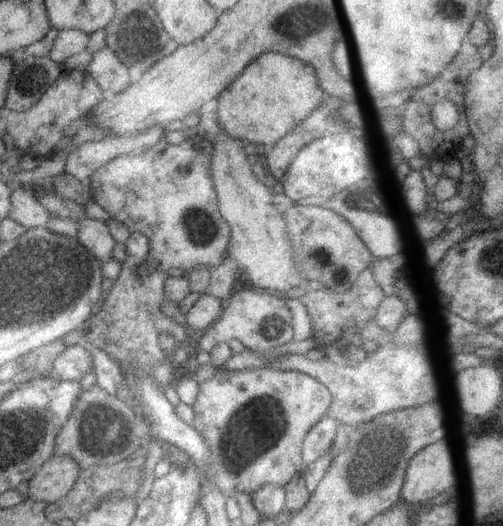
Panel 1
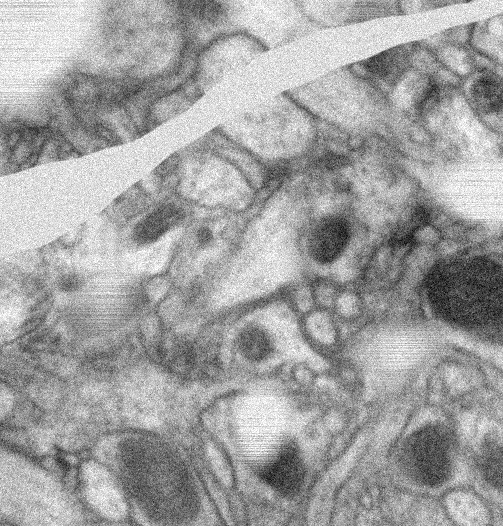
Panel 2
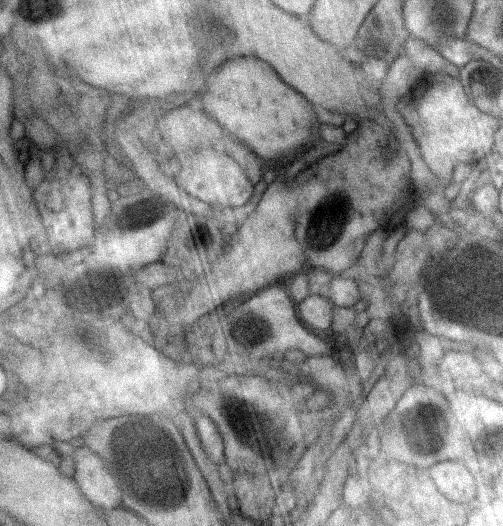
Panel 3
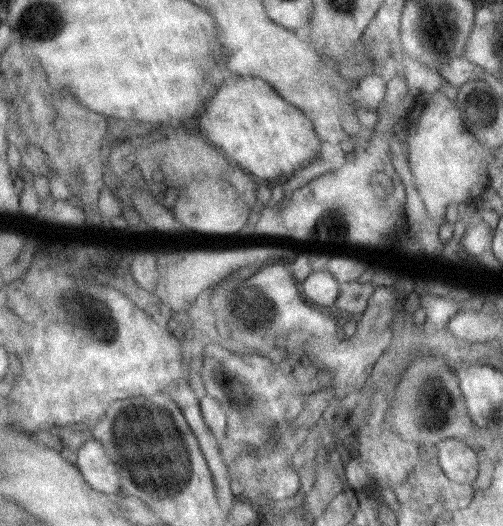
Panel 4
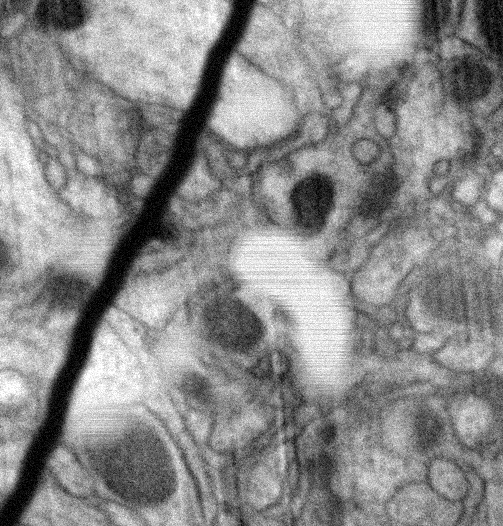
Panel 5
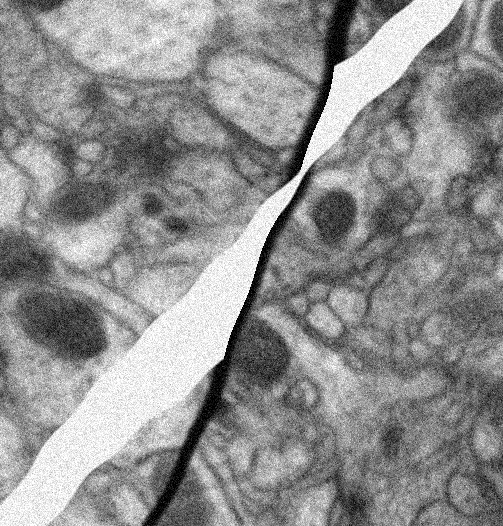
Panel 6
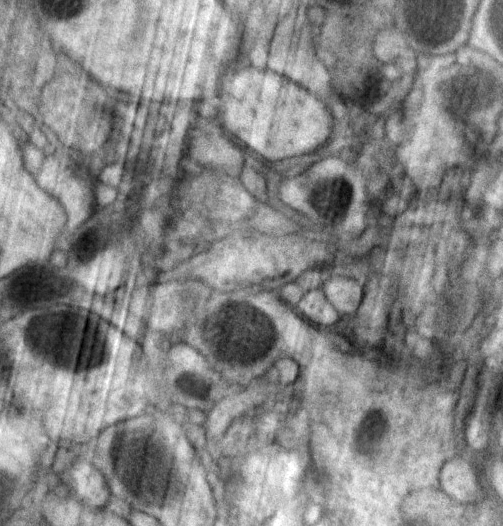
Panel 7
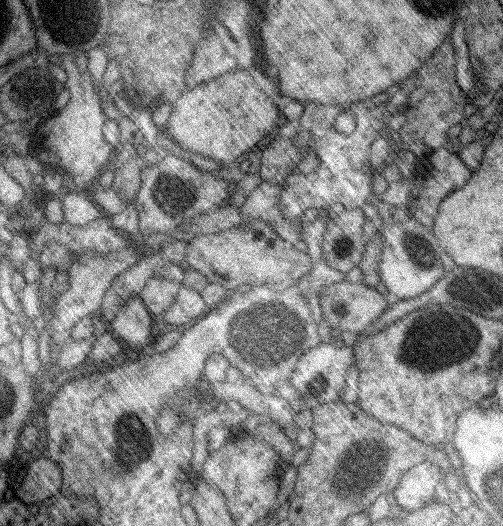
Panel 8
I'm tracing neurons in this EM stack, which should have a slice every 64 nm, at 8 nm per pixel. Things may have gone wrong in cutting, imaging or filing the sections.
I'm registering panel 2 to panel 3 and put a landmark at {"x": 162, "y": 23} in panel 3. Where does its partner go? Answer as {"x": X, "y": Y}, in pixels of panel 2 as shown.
{"x": 156, "y": 7}

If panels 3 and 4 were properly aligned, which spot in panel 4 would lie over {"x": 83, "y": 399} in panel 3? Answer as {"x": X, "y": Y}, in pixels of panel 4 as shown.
{"x": 86, "y": 381}

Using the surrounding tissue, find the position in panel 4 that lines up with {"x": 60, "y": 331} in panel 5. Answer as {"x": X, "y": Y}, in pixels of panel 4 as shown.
{"x": 36, "y": 295}

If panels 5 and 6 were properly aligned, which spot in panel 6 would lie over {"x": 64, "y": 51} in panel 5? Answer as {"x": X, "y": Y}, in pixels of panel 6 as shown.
{"x": 39, "y": 33}

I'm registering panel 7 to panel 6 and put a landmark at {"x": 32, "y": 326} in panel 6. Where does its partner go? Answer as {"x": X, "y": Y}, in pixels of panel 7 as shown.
{"x": 40, "y": 339}

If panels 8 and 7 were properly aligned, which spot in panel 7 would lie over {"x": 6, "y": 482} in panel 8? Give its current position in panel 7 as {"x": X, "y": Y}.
{"x": 496, "y": 482}

